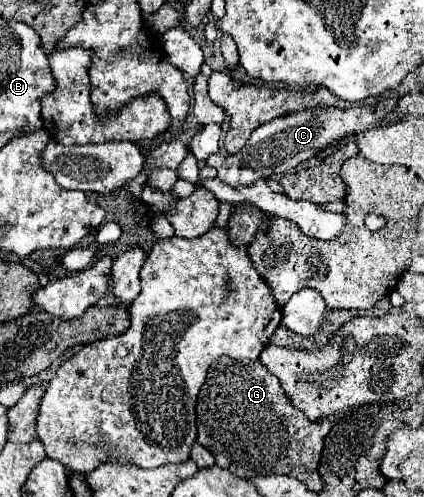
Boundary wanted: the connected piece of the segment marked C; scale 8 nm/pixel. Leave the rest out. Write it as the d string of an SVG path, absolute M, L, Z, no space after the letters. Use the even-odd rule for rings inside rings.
M384 99L376 105L366 105L366 107L352 107L352 109L336 109L336 107L320 107L316 111L298 111L280 119L270 121L268 125L258 127L248 143L242 147L240 153L236 155L210 155L208 157L208 165L216 167L218 171L218 179L224 181L226 185L233 188L250 187L252 183L256 183L256 179L264 179L270 177L272 173L283 174L286 171L300 165L306 159L312 159L322 147L326 147L328 143L344 137L344 135L352 135L370 127L376 127L388 111L392 111L396 107L394 99Z

